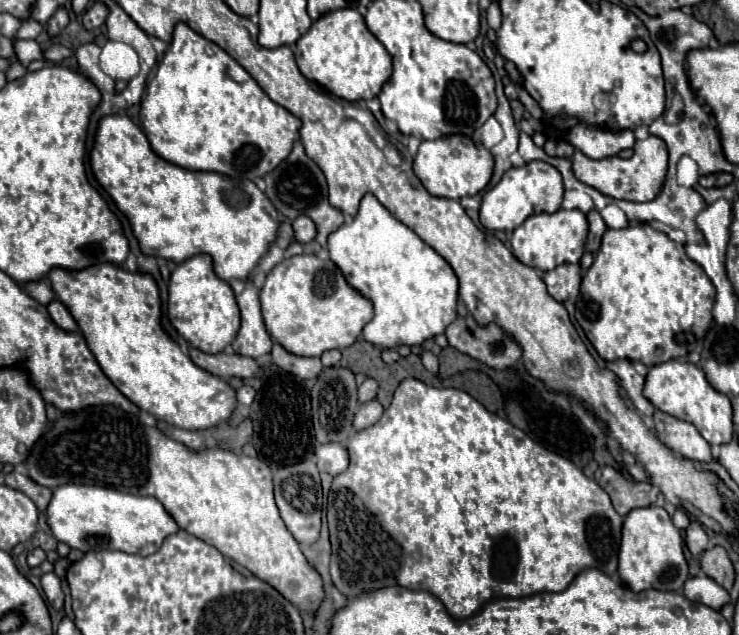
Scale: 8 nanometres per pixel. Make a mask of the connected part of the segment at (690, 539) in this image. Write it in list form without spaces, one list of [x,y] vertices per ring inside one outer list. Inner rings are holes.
[[[693,521],[687,529],[685,529],[685,545],[687,549],[691,551],[693,557],[699,557],[701,553],[705,553],[711,545],[707,533],[705,533],[705,527],[699,523],[699,521]]]

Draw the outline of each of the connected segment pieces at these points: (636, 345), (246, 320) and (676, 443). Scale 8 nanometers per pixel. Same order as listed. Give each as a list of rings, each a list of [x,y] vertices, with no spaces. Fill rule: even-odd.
[[[649,223],[629,225],[625,229],[605,231],[601,249],[597,251],[593,265],[581,281],[581,297],[577,301],[575,319],[581,323],[587,339],[605,361],[625,357],[631,361],[643,361],[647,367],[653,367],[669,359],[687,357],[695,343],[703,339],[713,321],[713,297],[713,283],[709,283],[703,267],[687,257],[683,245],[677,245],[663,231],[653,229]]]
[[[247,281],[243,293],[235,297],[241,309],[241,329],[233,341],[233,351],[253,359],[271,353],[271,335],[267,333],[261,317],[259,289],[253,285],[253,281]]]
[[[655,411],[653,421],[655,421],[657,437],[677,455],[699,463],[709,463],[713,459],[709,443],[701,437],[701,433],[691,423],[671,417],[663,411]]]

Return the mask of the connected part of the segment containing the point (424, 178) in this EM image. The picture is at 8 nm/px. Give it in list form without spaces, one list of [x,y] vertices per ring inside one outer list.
[[[447,135],[433,141],[423,141],[419,145],[413,171],[431,195],[461,199],[485,189],[493,173],[493,155],[489,149],[485,149],[481,143],[475,143],[467,135]]]

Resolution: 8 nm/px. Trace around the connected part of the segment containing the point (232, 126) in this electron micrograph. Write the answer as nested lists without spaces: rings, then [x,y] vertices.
[[[185,23],[175,25],[169,49],[157,63],[157,73],[147,81],[147,93],[141,101],[139,117],[151,149],[161,159],[185,169],[215,171],[239,179],[255,179],[273,171],[291,153],[301,127],[301,121],[285,107],[271,101],[257,81],[231,55]]]

